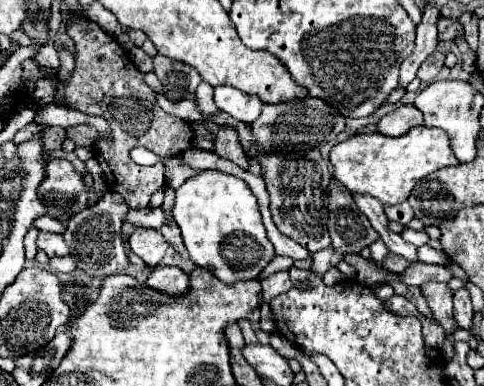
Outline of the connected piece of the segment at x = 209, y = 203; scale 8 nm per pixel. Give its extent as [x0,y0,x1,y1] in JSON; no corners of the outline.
[172,170,274,284]

